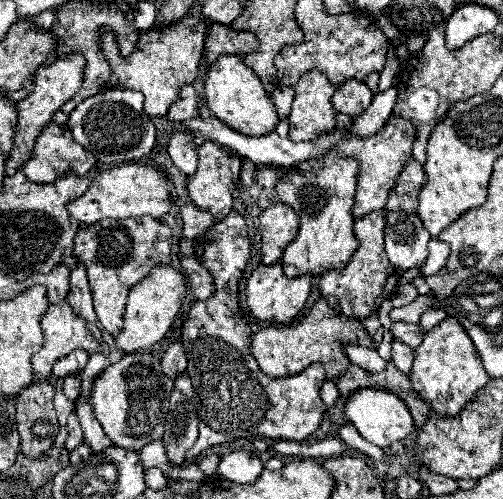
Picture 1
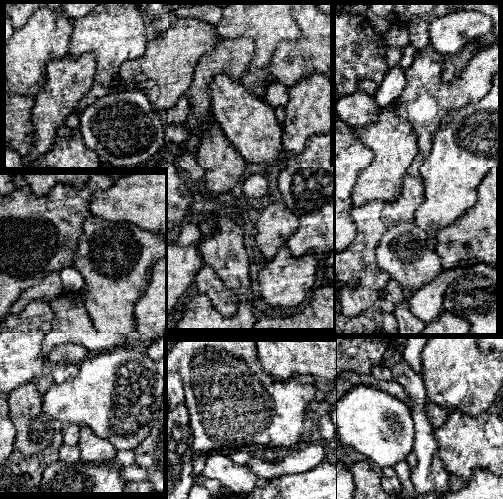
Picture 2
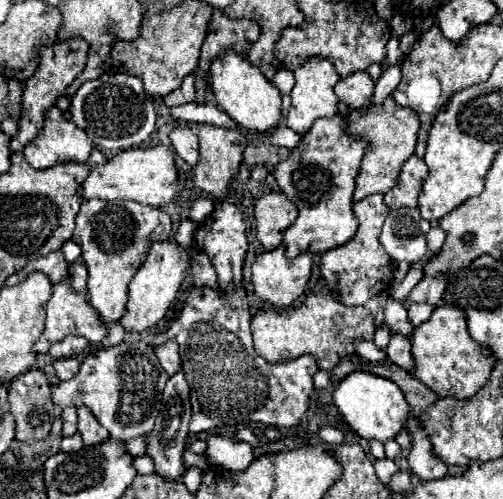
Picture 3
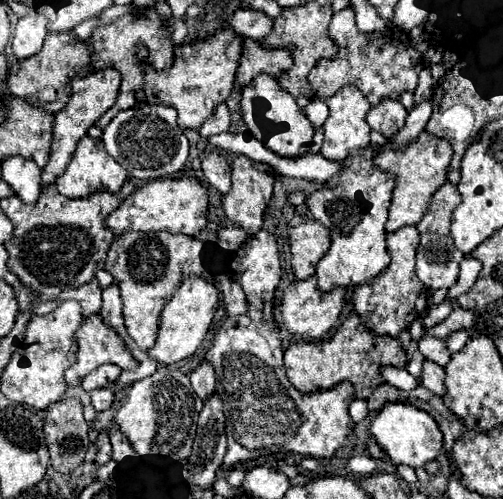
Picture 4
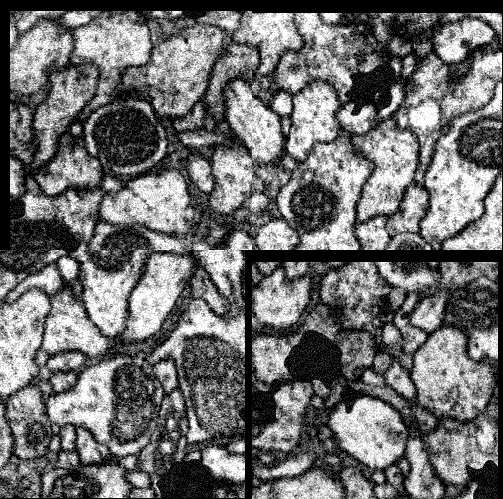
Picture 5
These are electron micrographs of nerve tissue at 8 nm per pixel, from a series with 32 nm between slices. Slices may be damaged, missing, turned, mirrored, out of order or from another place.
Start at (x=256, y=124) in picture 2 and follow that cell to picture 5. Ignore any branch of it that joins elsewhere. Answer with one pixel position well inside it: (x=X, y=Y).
(x=253, y=130)

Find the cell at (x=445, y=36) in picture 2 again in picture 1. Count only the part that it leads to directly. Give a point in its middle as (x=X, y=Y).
(x=471, y=20)

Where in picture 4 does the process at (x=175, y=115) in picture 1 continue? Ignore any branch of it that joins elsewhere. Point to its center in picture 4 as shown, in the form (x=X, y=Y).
(x=219, y=123)

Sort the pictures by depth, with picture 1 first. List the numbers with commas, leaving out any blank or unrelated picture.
1, 4, 3, 5, 2

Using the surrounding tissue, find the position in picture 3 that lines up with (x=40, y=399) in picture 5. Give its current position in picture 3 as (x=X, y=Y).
(x=43, y=384)

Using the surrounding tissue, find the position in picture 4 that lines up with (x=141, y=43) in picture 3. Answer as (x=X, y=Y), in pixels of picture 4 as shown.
(x=174, y=73)

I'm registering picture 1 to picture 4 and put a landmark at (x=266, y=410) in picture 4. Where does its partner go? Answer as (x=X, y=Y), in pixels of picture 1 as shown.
(x=236, y=394)

